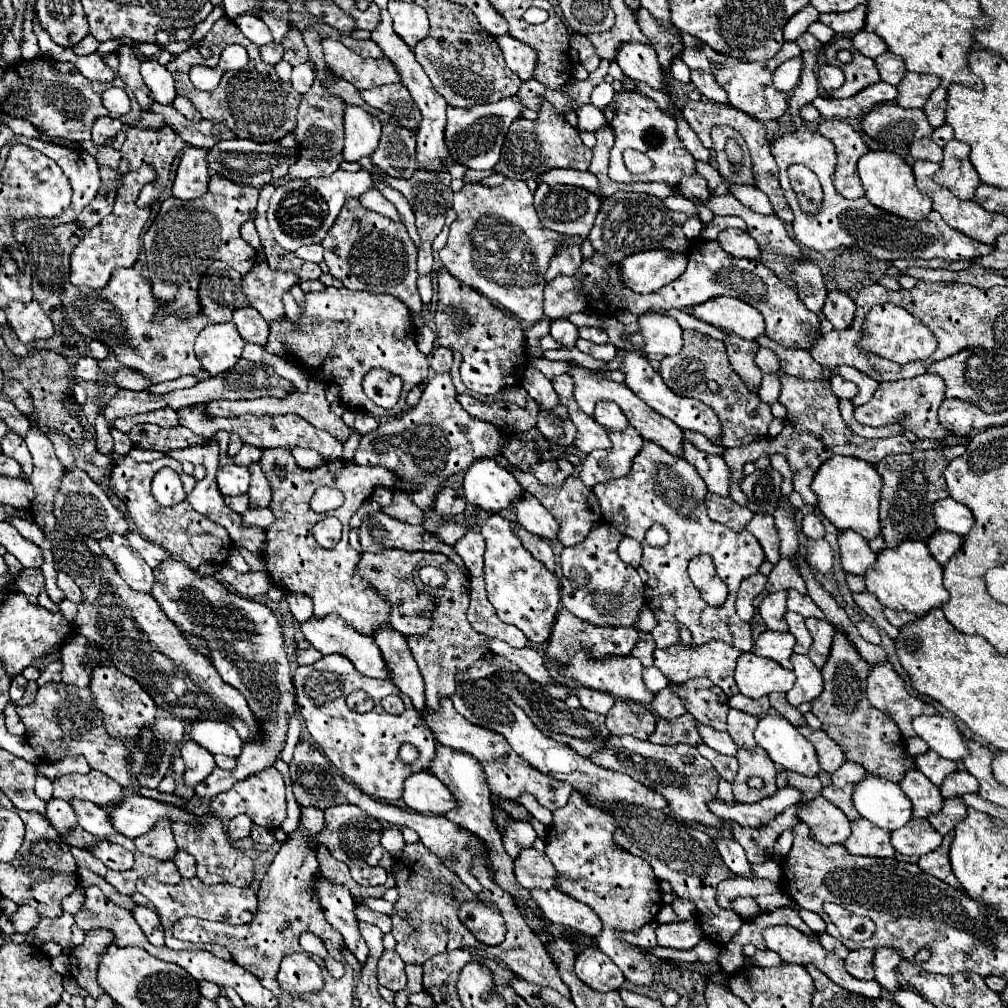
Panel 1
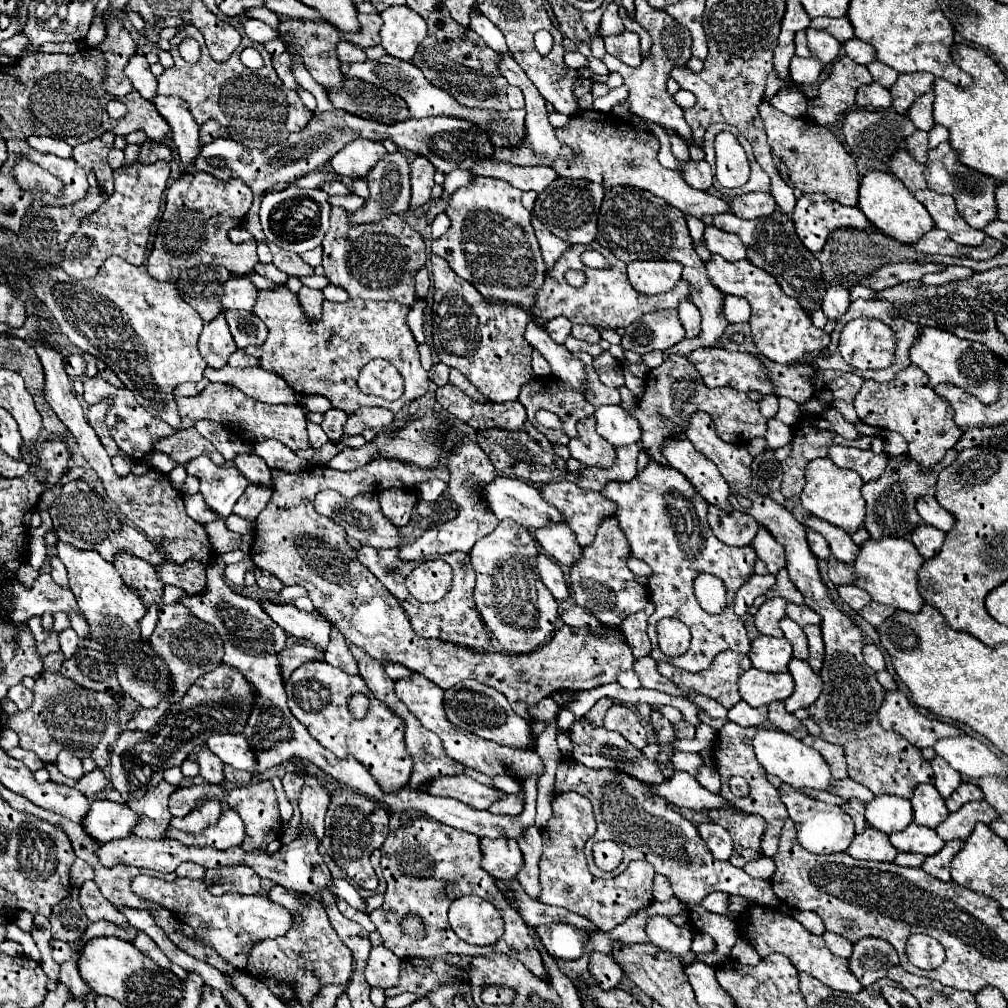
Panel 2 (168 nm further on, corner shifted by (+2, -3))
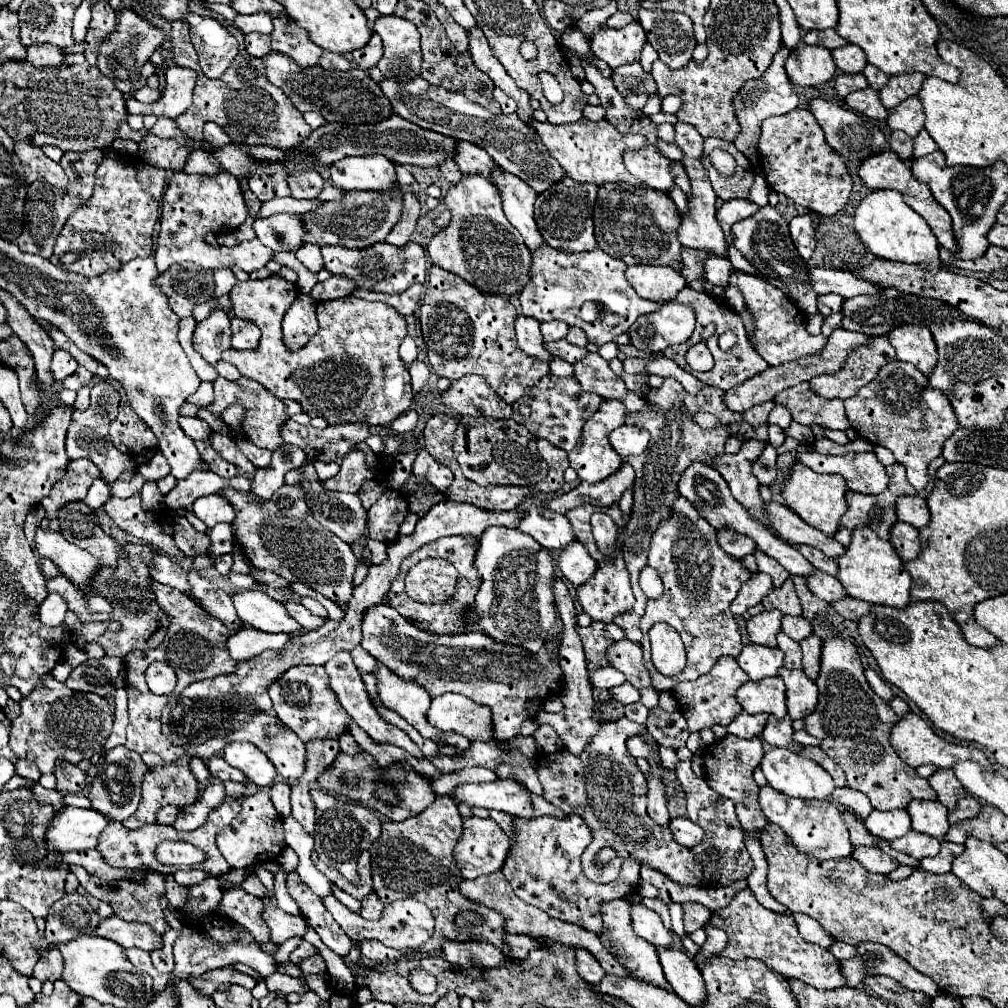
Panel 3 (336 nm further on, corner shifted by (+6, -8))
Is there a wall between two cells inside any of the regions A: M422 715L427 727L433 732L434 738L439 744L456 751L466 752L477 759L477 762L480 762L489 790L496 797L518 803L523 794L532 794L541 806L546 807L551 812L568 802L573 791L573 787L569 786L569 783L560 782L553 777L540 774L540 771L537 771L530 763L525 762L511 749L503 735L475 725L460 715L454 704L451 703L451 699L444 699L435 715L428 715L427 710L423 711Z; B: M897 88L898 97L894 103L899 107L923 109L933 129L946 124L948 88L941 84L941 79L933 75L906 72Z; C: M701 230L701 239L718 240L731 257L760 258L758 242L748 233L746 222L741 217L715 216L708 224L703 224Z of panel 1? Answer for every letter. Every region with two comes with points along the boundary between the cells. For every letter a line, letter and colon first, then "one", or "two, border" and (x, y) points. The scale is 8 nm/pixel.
A: one
B: two, border (941, 84), (929, 95), (923, 108)
C: two, border (746, 230), (730, 227), (722, 230), (716, 236), (717, 239)

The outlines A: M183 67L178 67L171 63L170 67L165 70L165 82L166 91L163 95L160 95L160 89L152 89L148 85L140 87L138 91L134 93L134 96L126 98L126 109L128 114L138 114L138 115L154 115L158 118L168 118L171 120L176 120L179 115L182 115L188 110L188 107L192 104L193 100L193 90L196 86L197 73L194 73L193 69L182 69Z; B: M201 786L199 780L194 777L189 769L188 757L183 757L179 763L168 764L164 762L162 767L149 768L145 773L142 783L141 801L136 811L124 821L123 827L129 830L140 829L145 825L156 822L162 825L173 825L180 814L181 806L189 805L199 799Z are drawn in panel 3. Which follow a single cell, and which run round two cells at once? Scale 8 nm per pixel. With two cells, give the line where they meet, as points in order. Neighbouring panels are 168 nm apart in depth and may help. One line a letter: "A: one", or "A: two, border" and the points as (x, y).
A: two, border (160, 96), (153, 102), (143, 102), (133, 98)
B: two, border (180, 806), (166, 804), (157, 813), (157, 821)

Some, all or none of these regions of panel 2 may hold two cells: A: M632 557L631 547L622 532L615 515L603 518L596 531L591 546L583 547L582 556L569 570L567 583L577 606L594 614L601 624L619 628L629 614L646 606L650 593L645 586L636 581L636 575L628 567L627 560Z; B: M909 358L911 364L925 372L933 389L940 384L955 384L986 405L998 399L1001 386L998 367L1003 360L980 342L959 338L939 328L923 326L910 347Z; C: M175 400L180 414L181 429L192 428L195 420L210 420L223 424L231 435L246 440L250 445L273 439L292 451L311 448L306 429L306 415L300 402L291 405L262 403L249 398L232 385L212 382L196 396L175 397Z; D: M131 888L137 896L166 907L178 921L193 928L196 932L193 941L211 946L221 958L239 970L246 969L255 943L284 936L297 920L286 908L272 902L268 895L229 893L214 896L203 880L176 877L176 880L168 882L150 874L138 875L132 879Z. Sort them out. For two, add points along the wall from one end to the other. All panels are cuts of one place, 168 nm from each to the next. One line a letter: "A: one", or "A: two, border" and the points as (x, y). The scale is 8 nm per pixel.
A: one
B: one
C: one
D: one

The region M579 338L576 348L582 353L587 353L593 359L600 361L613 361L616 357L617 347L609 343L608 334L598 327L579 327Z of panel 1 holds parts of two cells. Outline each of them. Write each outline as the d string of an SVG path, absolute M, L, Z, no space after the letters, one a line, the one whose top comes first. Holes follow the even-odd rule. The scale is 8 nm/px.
M579 327L578 333L579 338L587 341L592 341L592 343L596 343L598 345L609 342L608 334L598 327Z
M578 338L576 343L576 348L582 353L587 353L593 357L593 359L599 359L600 361L613 361L614 357L616 357L617 347L614 347L612 343L605 343L598 345L596 343L592 343L592 341L587 341L581 338Z

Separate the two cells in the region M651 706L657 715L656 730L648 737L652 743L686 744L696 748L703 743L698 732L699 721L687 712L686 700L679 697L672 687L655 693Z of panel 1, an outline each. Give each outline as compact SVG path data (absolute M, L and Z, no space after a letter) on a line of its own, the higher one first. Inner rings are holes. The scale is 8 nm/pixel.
M669 686L655 693L655 698L651 706L657 718L677 719L678 716L684 715L687 712L686 700L679 697L673 691L673 688Z
M689 712L672 720L657 718L656 730L650 734L648 740L660 745L686 744L697 748L703 743L698 723L696 717Z

